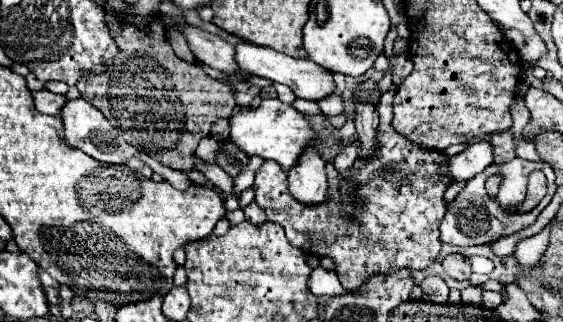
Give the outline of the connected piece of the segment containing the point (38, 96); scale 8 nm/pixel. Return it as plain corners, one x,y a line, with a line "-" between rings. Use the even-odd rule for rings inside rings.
47,89
35,91
33,99
35,99
35,107
39,113
47,113
47,115
55,115
55,117
61,115
61,107
65,107
65,103
67,103
65,95
57,95

